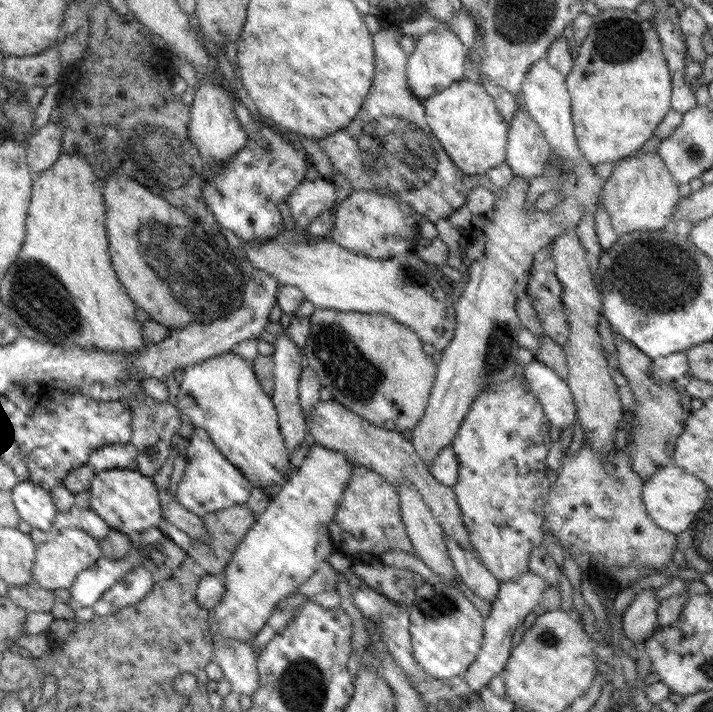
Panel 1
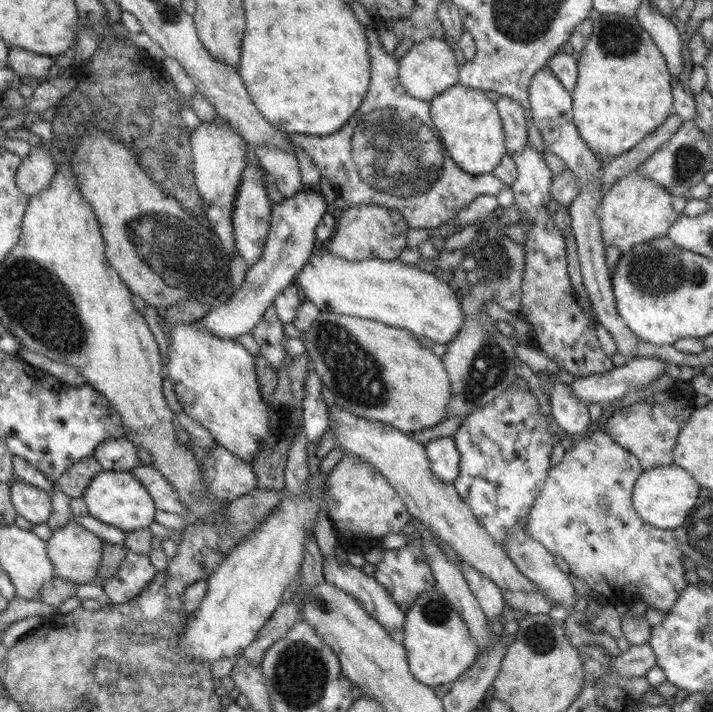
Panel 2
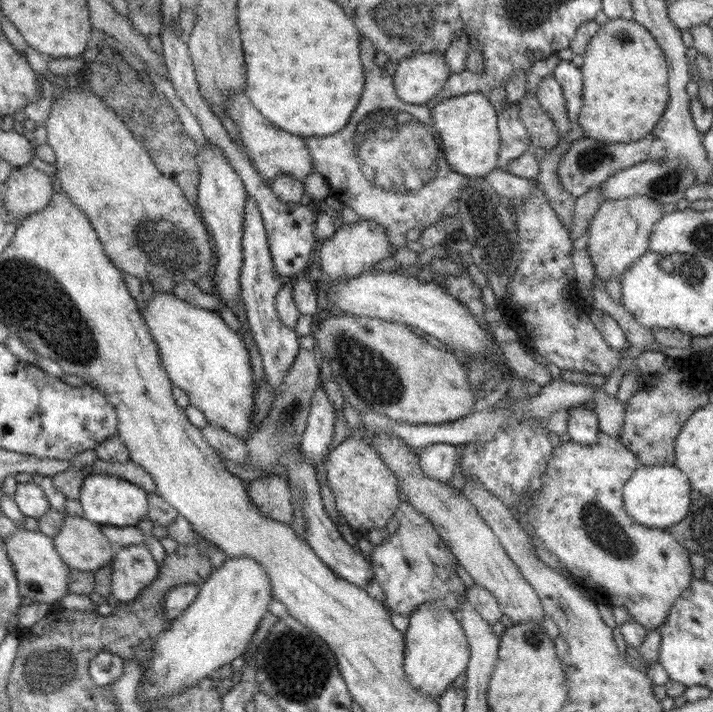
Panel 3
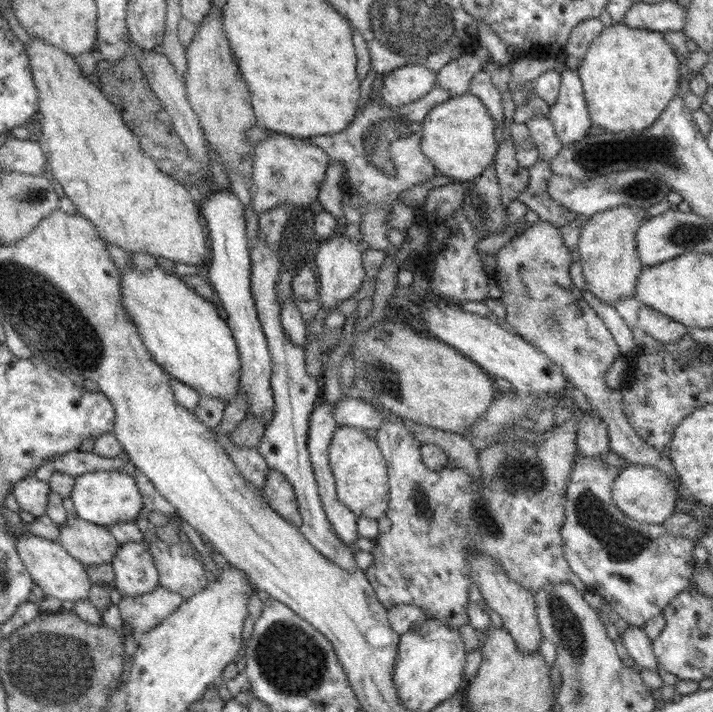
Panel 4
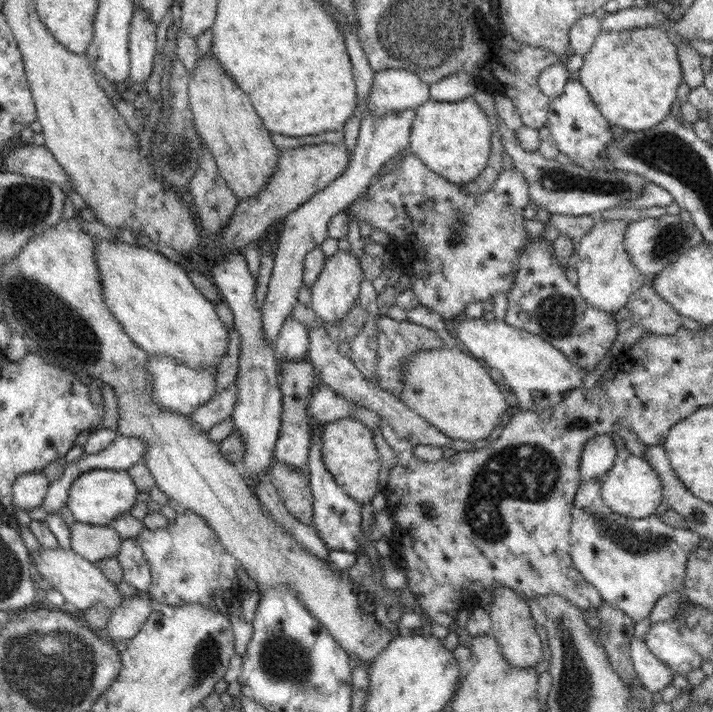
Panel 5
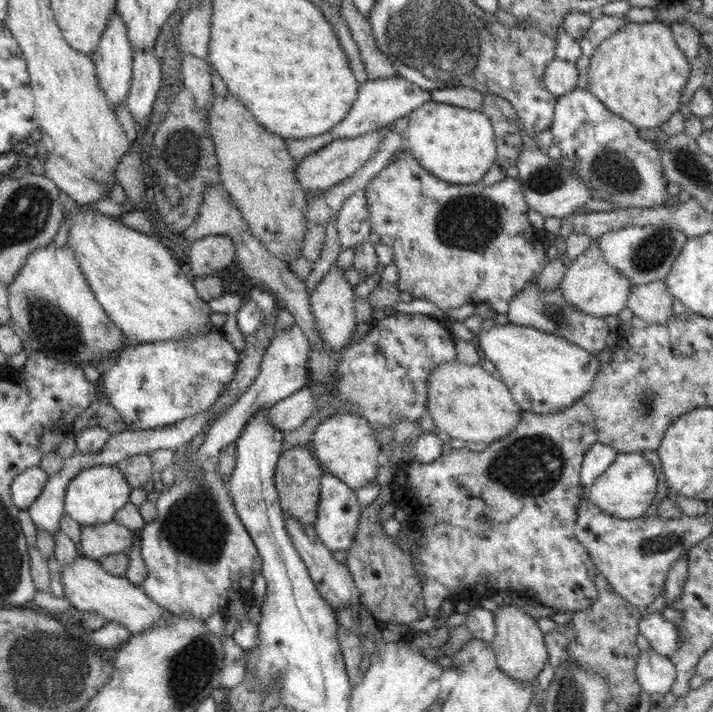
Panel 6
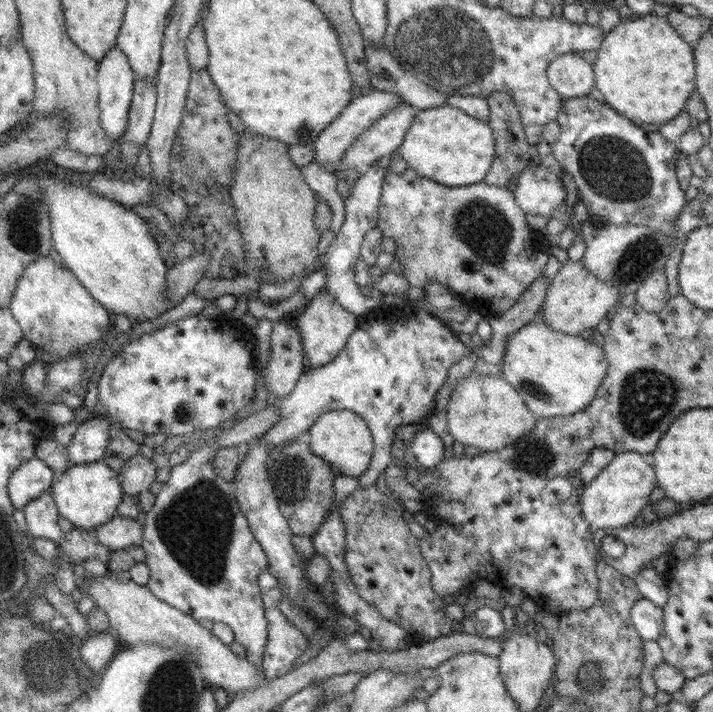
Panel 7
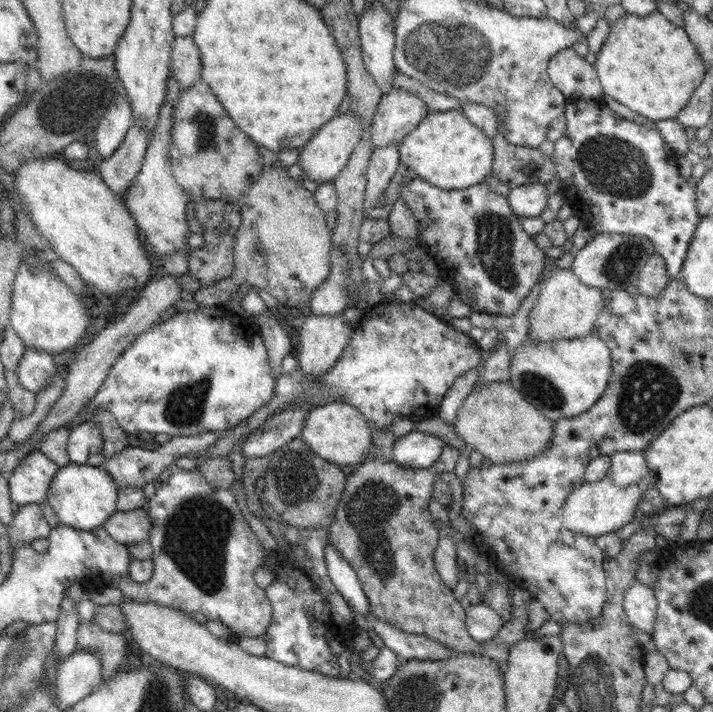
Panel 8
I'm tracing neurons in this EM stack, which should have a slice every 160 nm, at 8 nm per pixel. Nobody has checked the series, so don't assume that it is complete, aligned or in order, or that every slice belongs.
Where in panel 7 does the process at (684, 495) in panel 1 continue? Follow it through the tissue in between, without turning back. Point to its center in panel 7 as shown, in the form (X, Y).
(616, 497)

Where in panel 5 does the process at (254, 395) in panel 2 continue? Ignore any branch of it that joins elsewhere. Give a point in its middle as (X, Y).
(153, 299)

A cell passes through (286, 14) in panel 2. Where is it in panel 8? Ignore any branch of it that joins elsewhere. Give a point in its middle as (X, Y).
(271, 60)

